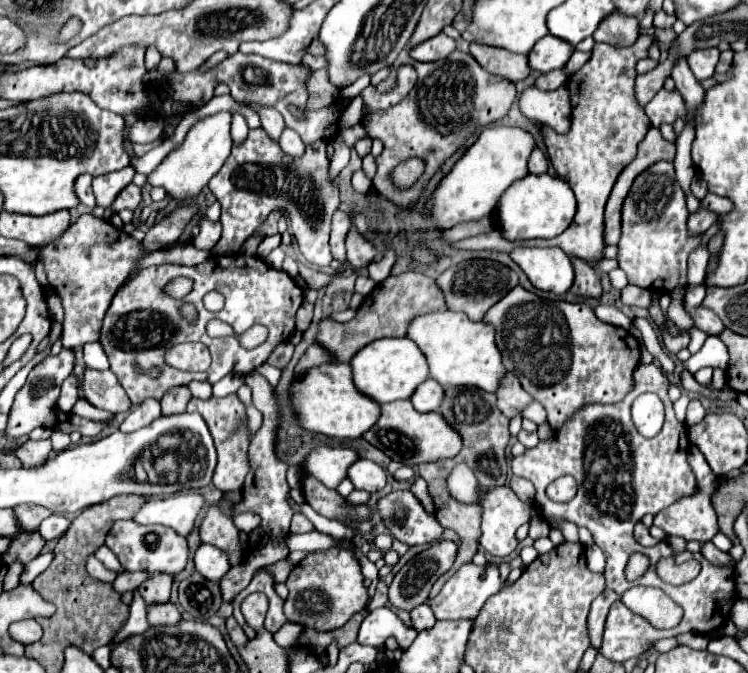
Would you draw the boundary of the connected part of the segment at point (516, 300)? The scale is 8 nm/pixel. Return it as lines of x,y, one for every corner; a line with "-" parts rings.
516,286
494,304
482,320
496,330
496,344
502,352
504,368
518,376
522,388
544,406
552,430
558,430
564,420
584,404
614,404
632,388
632,372
640,362
640,342
628,330
600,322
594,310
584,302
570,304
564,300
544,300
522,286

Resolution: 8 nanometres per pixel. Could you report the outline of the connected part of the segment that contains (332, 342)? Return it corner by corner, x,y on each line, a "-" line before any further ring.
404,272
400,276
388,276
382,284
378,284
362,300
356,316
350,322
338,324
338,322
332,322
328,318
320,320
318,332
316,332
316,342
322,344
334,356
336,362
350,362
350,358
372,340
402,338
406,334
410,320
420,316
420,314
428,314
430,304
432,304
432,312
446,310
444,294
432,278
418,274
418,272

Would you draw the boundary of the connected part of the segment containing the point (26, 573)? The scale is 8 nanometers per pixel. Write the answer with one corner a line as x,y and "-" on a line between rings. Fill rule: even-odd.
48,552
48,554
40,554
40,556
36,556
32,562
28,562
26,566
24,566
24,570
22,570
22,576
20,576
20,584
22,586
26,586
26,584
32,584
34,582
34,578
48,566
52,562
52,552

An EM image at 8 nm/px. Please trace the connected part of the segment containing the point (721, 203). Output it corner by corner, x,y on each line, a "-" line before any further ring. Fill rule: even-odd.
706,194
702,200
700,200
710,212
718,212
718,214
722,214
722,212
730,212
732,210
732,202
728,200
728,198
722,198
722,196
716,196
716,194

